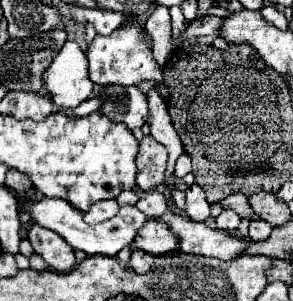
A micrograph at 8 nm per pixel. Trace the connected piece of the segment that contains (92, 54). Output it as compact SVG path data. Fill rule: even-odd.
M123 25L123 27L115 29L111 35L97 35L85 53L87 61L89 61L89 77L93 83L103 85L103 87L107 87L107 85L129 87L129 85L139 85L145 79L151 79L161 99L167 103L168 91L163 85L161 67L153 59L153 53L147 47L147 43L143 43L143 39L141 39L143 31L145 29L139 25Z

